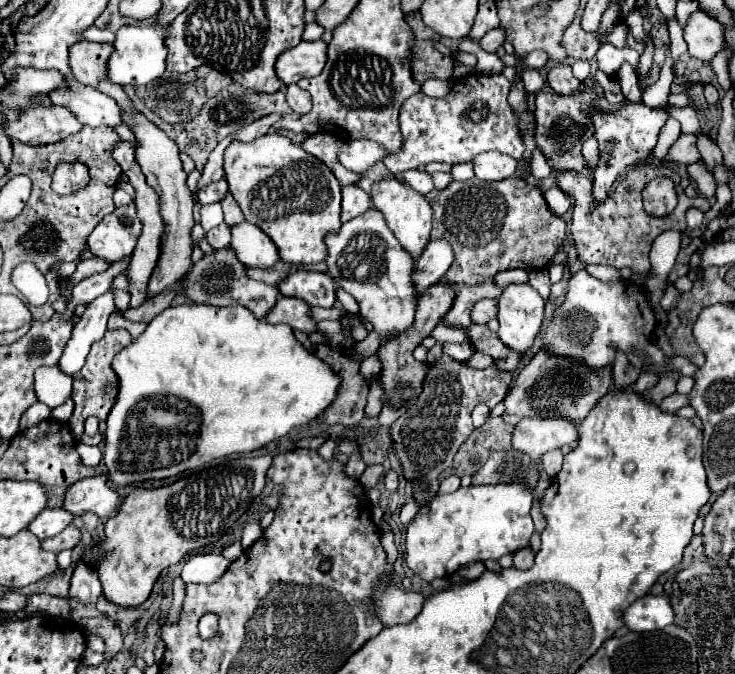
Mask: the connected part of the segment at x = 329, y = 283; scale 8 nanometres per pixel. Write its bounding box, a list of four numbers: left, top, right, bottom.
[277,270,335,308]

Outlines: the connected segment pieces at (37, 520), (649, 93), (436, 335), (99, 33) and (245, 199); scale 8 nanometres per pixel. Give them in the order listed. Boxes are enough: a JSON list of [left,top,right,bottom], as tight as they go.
[[27,508,73,540],[642,48,674,109],[430,323,467,343],[83,26,115,44],[225,134,341,264]]

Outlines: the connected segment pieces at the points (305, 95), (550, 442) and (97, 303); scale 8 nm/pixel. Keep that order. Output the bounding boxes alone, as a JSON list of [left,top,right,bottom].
[[285,84,311,114],[513,416,579,460],[57,292,115,376]]

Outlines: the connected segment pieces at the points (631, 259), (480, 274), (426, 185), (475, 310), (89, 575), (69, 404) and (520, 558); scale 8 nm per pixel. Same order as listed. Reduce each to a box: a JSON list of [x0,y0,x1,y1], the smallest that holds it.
[[557,164,709,272],[425,176,565,286],[401,170,435,194],[471,300,497,324],[69,562,101,604],[51,398,73,424],[513,548,535,570]]

